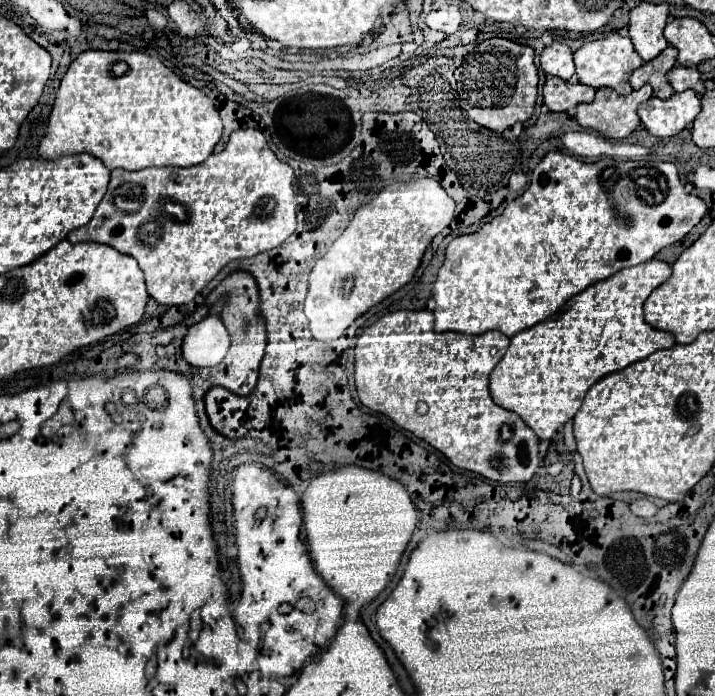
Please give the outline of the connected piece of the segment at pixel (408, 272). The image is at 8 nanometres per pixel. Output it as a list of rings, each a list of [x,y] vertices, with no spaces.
[[[416,179],[408,183],[392,183],[384,187],[370,203],[362,205],[346,231],[334,241],[326,255],[314,265],[310,273],[308,297],[304,303],[304,313],[310,321],[310,331],[314,339],[330,343],[338,339],[356,317],[366,313],[372,305],[390,297],[402,285],[406,285],[416,273],[426,247],[432,239],[444,231],[454,219],[454,201],[434,179]]]

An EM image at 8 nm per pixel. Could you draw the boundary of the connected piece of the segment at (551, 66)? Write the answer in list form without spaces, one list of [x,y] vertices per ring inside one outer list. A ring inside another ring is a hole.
[[[554,41],[548,45],[540,55],[540,67],[546,75],[556,75],[562,79],[570,79],[574,75],[574,61],[572,61],[572,49],[560,41]]]

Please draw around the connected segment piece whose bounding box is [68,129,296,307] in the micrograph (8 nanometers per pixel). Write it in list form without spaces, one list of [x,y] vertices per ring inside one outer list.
[[[238,129],[230,135],[224,151],[220,153],[212,153],[204,163],[198,163],[198,165],[192,165],[192,167],[148,167],[148,169],[142,169],[142,171],[126,171],[126,169],[114,169],[112,171],[112,177],[110,177],[110,185],[108,185],[108,191],[106,191],[106,197],[102,199],[102,203],[98,205],[94,217],[82,227],[82,229],[76,229],[68,235],[68,241],[70,243],[80,243],[80,241],[96,241],[96,243],[104,243],[104,245],[110,245],[114,249],[118,249],[120,253],[126,253],[126,255],[132,255],[140,269],[146,273],[146,287],[148,287],[148,293],[150,297],[154,297],[158,303],[162,305],[186,305],[190,303],[204,287],[208,281],[212,281],[218,271],[234,261],[234,259],[244,259],[244,257],[252,257],[256,253],[262,253],[266,249],[274,249],[274,247],[280,247],[294,231],[296,231],[296,201],[294,201],[294,189],[292,189],[292,179],[294,179],[294,171],[290,165],[282,163],[274,153],[272,149],[268,147],[268,141],[266,137],[258,131],[258,129]]]

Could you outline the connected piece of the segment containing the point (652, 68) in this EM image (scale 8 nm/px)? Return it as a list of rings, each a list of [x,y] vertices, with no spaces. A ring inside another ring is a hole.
[[[668,47],[656,59],[644,63],[642,67],[638,67],[632,73],[632,77],[630,77],[632,89],[640,89],[644,83],[650,83],[656,97],[668,99],[674,93],[674,89],[672,89],[672,85],[668,81],[668,71],[674,65],[676,65],[676,49]]]

